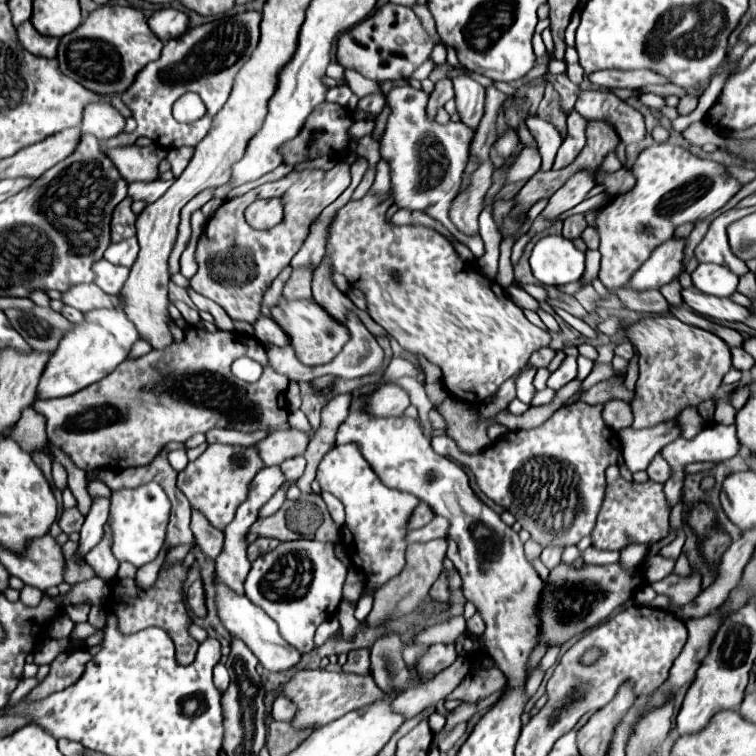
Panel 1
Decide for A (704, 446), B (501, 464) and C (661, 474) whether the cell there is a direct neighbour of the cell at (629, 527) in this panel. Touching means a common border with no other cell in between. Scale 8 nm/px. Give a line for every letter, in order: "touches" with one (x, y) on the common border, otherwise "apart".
A: touches (665, 495)
B: touches (604, 496)
C: touches (655, 481)

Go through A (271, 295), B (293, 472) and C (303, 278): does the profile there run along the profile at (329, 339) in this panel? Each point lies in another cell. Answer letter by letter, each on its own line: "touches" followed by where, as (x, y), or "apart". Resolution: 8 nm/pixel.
A: touches (273, 306)
B: apart
C: touches (295, 299)

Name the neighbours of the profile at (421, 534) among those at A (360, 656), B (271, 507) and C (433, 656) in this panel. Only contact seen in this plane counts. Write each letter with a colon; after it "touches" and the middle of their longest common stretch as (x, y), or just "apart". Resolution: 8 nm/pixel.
A: apart
B: apart
C: apart

